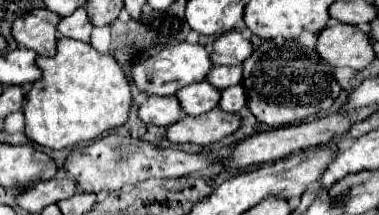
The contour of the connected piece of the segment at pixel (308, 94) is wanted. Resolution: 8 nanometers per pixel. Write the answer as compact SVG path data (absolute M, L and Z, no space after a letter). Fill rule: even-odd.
M289 39L289 41L281 41L281 43L267 41L261 47L257 47L253 51L253 55L249 59L245 59L245 63L243 63L243 83L241 85L247 91L247 107L267 127L293 125L311 115L317 115L319 111L327 111L341 93L341 87L339 87L337 79L333 77L329 63L315 49L299 45L297 39Z

